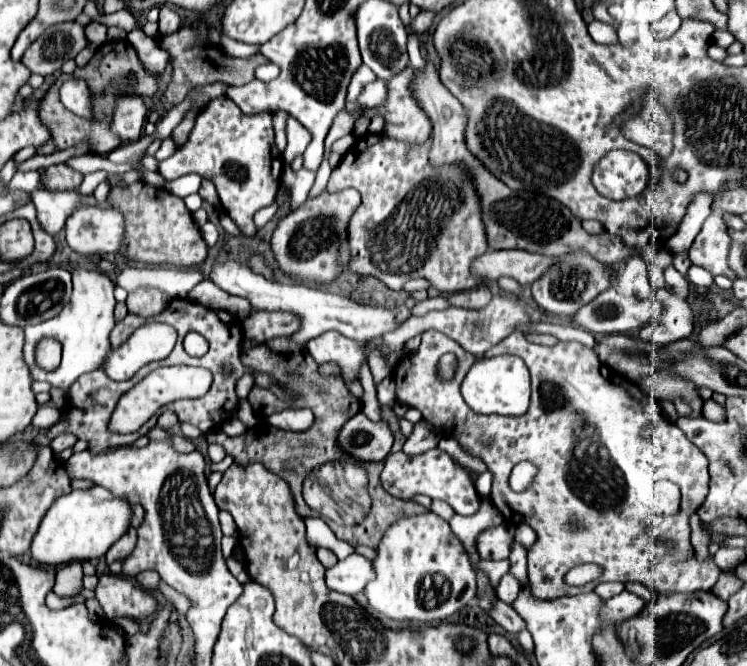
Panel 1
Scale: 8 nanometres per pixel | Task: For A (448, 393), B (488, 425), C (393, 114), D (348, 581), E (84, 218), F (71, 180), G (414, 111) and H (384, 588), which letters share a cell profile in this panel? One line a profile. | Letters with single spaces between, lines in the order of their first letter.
A B
C G
D
E
F
H

